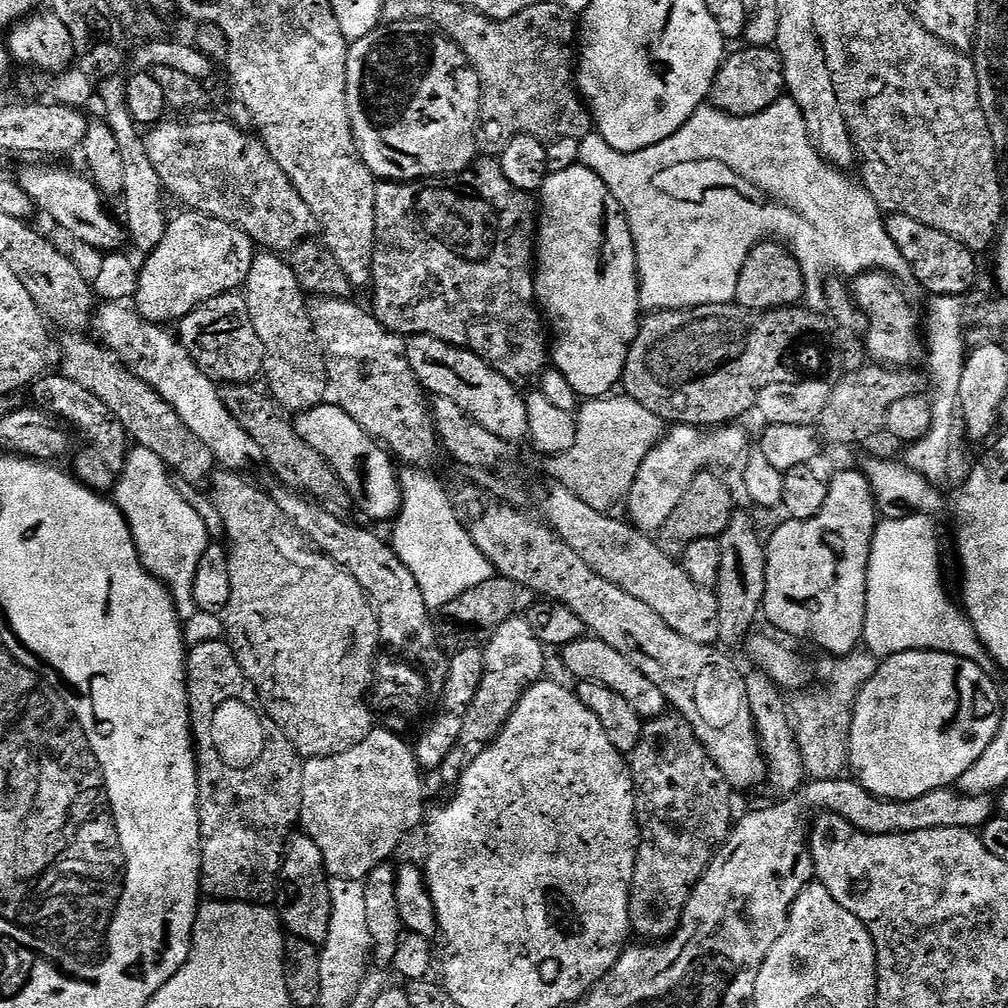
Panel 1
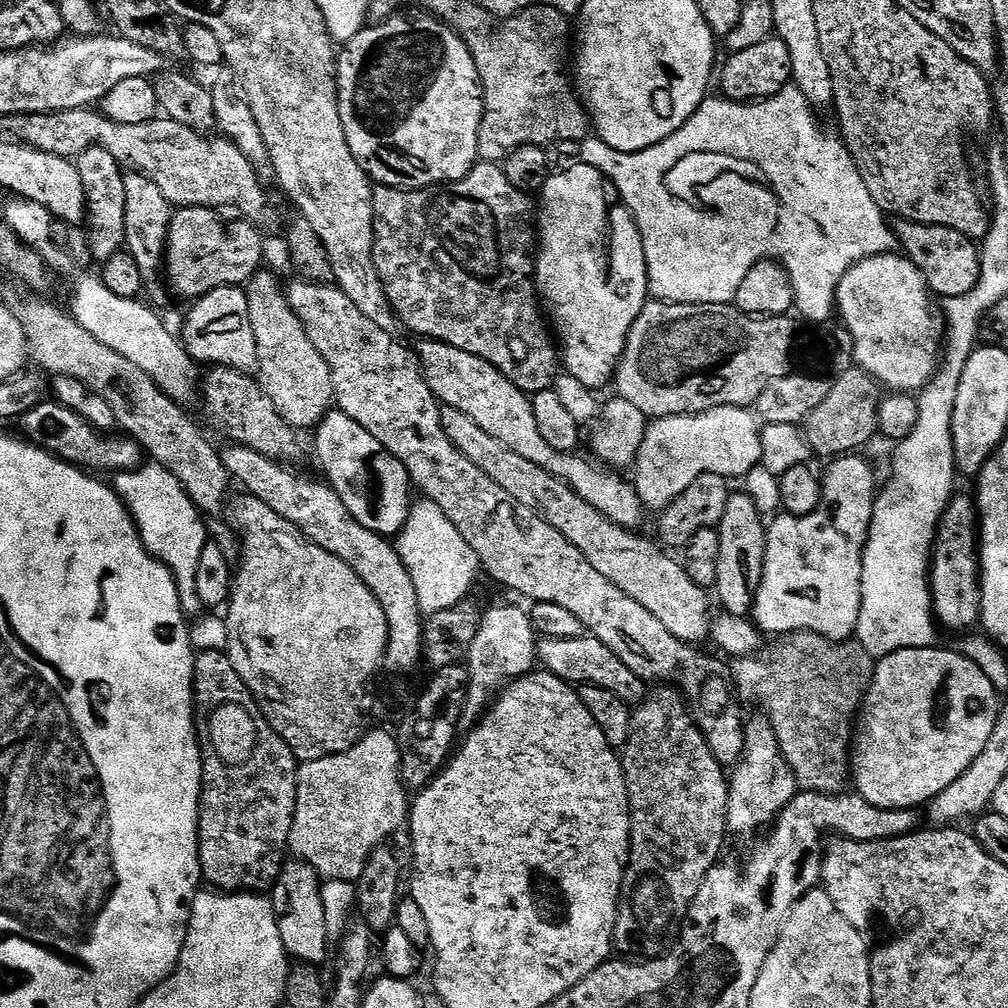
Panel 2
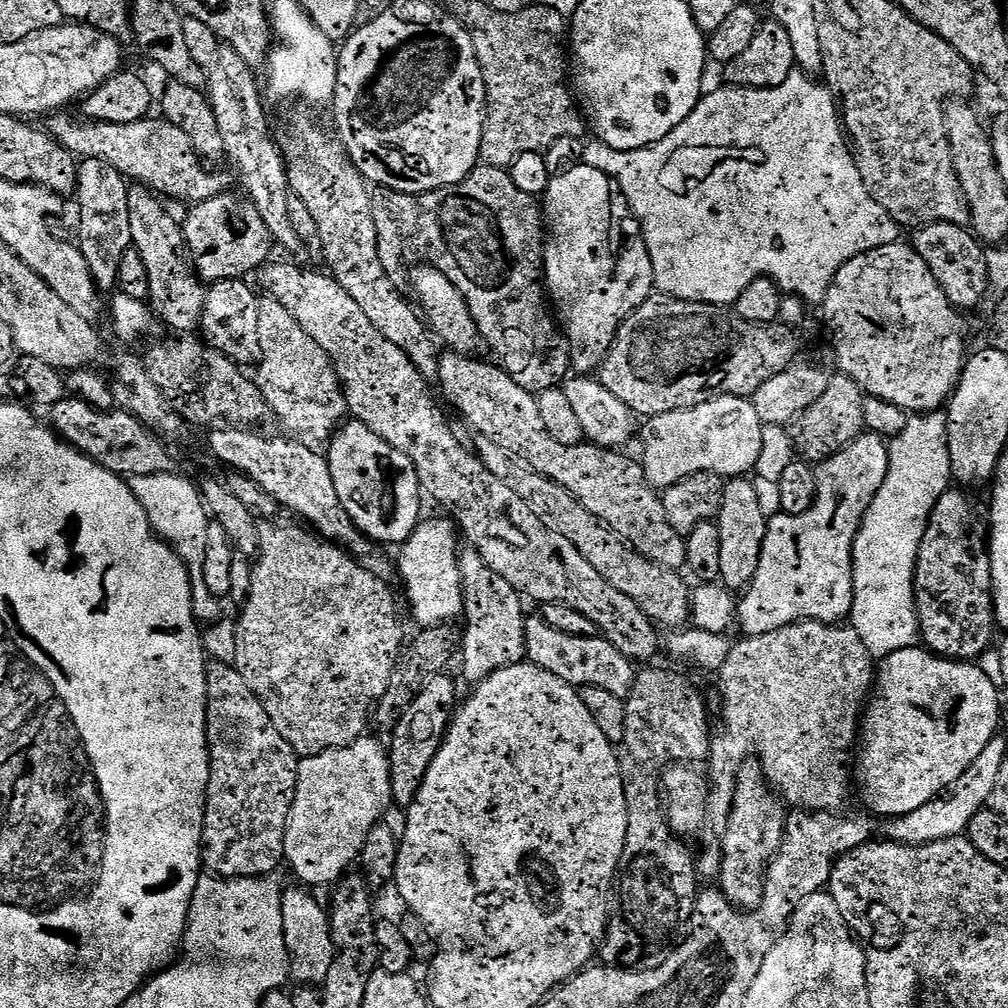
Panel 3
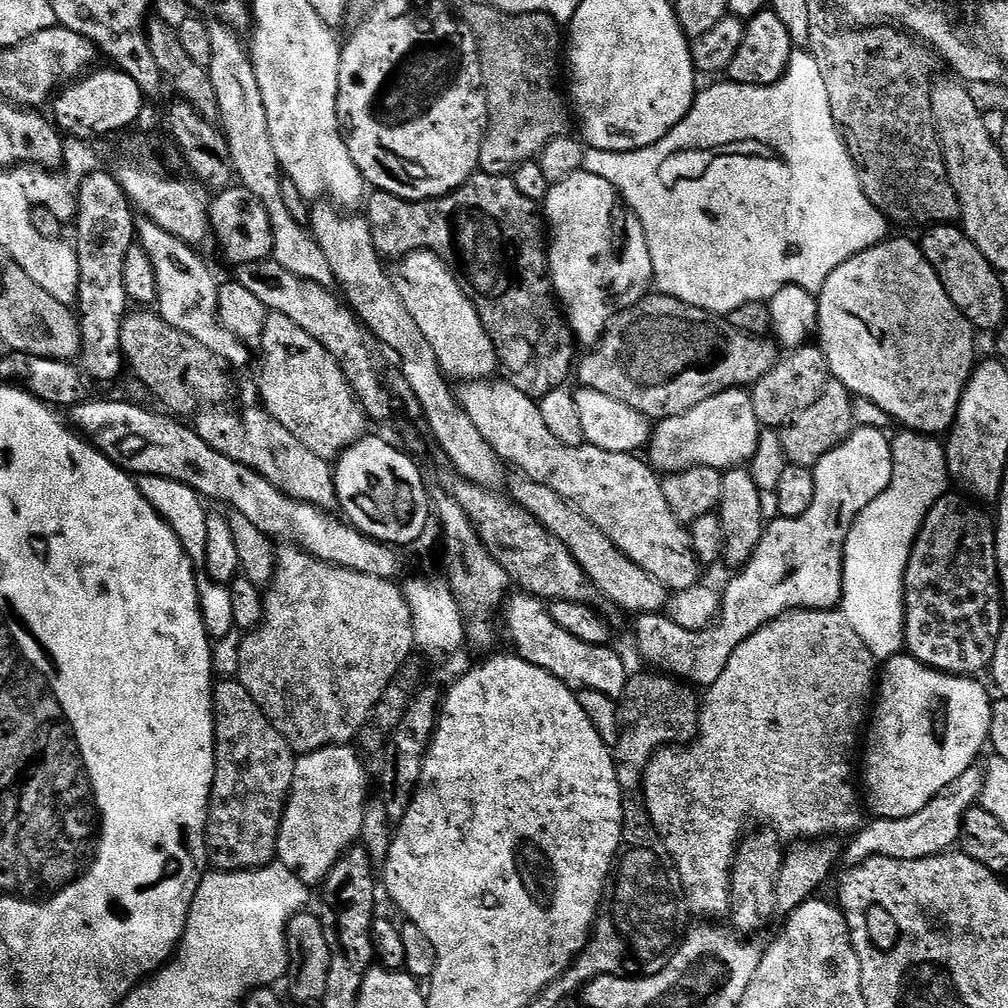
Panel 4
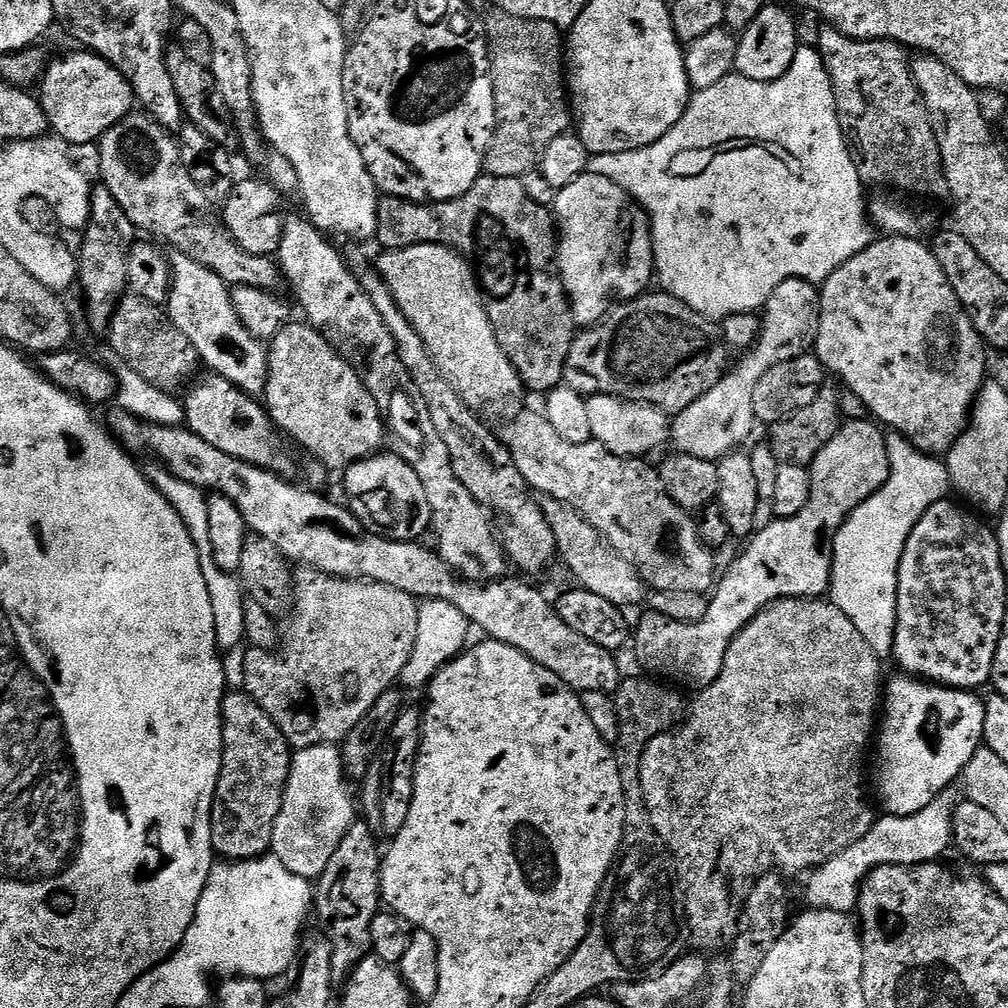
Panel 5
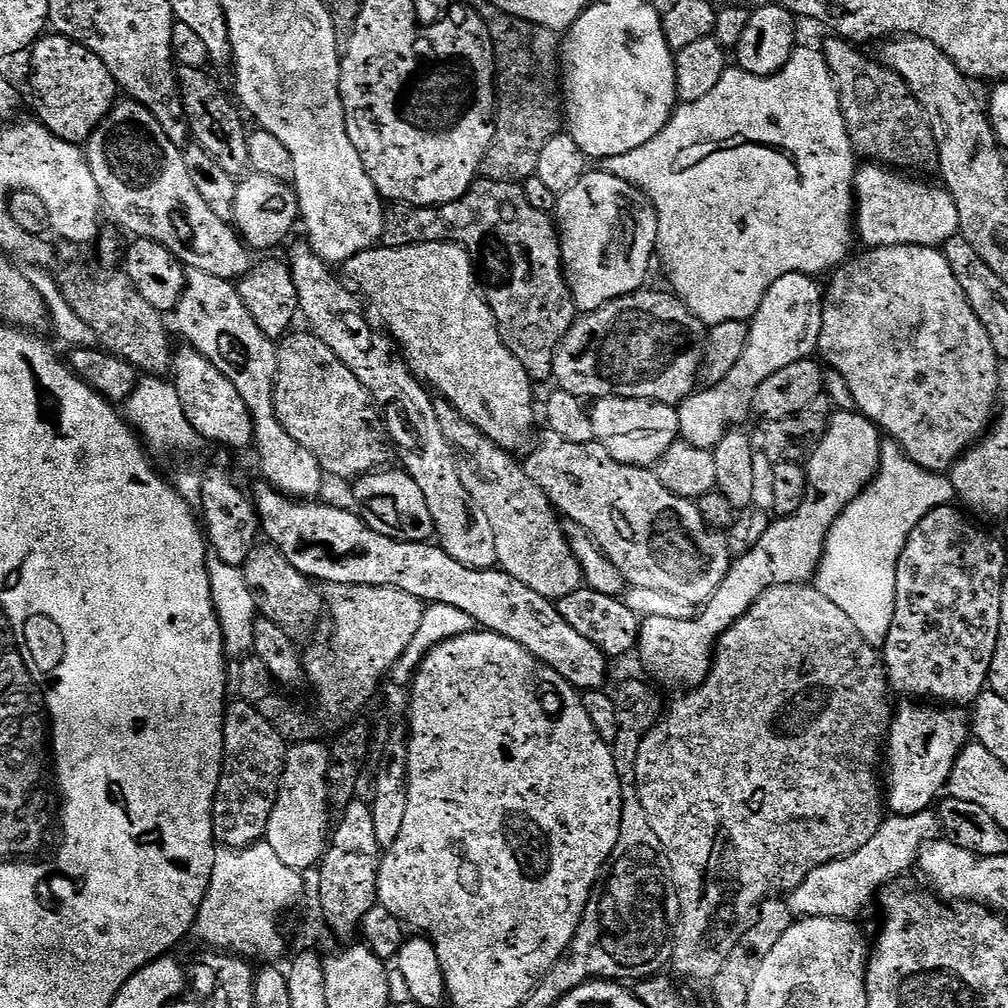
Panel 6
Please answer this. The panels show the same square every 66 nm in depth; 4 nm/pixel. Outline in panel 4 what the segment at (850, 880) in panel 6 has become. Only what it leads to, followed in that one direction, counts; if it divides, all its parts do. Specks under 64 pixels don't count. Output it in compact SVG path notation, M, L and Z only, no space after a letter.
M970 770L959 776L954 782L950 782L950 786L943 788L929 804L922 806L922 810L918 810L918 814L910 814L910 818L894 818L893 820L876 818L871 821L873 824L865 823L849 839L853 840L843 849L843 863L848 866L860 864L872 856L917 860L949 851L960 839L965 814L971 808L977 807L983 785L983 771Z

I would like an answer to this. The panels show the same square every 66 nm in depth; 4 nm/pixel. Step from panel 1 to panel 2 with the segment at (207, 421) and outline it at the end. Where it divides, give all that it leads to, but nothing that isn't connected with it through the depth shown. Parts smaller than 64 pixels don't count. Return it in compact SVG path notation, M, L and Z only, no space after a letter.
M80 272L72 280L72 305L70 311L82 330L90 330L98 342L106 342L110 350L118 350L122 358L134 362L138 370L150 374L150 378L166 395L177 402L185 402L192 396L192 368L194 361L184 349L181 337L176 336L160 321L152 308L143 304L143 299L118 298L118 294L106 290L99 275Z

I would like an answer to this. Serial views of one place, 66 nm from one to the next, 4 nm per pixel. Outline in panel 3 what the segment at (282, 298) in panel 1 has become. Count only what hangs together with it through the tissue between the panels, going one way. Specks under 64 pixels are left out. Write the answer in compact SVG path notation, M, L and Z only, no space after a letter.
M264 298L259 303L260 373L255 373L254 379L262 390L262 398L266 398L272 416L280 419L289 428L289 433L309 441L327 441L349 415L336 367L322 346L318 346L318 342L314 342L298 322L294 322L294 317L282 307L282 302Z

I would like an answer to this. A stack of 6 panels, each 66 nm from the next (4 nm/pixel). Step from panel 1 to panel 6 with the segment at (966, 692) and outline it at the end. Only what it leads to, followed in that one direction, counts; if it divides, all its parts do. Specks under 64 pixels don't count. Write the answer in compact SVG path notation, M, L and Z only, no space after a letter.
M920 702L901 704L904 705L895 709L886 741L886 804L897 816L913 816L929 811L945 791L950 770L954 768L954 762L964 745L969 743L970 720L960 713L963 711L949 710L944 706L925 706Z

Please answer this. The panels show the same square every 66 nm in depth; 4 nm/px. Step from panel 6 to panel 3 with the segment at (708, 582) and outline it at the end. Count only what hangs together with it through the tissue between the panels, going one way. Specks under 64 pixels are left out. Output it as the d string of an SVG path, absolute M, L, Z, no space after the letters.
M451 350L440 358L438 385L444 396L468 419L473 433L490 438L490 442L502 446L522 462L526 462L538 474L558 482L594 518L607 524L614 536L620 537L628 547L633 548L655 564L673 570L683 569L686 562L685 537L679 536L666 522L666 510L661 493L649 484L644 476L643 464L623 456L623 451L600 448L597 444L585 442L578 446L562 446L546 434L538 411L536 396L522 390L510 374L506 374L495 363L472 360L471 355Z

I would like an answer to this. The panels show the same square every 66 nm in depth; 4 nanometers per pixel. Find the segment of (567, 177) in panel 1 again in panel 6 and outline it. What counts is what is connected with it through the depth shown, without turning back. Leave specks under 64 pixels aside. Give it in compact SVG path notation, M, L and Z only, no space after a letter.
M589 170L577 184L570 186L570 190L559 193L554 220L558 225L564 278L568 281L572 300L581 313L598 310L645 287L644 279L656 256L658 218L654 206L639 188L630 186L630 182L622 182L622 178L614 178L614 174Z

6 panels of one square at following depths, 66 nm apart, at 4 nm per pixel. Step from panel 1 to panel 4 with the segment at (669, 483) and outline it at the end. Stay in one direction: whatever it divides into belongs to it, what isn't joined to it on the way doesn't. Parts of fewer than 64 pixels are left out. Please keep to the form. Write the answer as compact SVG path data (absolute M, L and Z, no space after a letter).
M731 388L714 398L706 398L694 410L686 410L686 414L678 414L674 418L659 421L652 429L652 439L646 449L647 459L657 473L671 474L685 472L688 468L718 468L727 470L747 465L758 446L762 426L754 414L754 402L751 391L742 388Z

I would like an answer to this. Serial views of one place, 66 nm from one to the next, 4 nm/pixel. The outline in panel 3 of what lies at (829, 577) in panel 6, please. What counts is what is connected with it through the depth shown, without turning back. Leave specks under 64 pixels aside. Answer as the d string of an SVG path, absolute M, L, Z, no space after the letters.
M943 411L925 412L911 417L902 434L891 437L888 446L888 473L882 490L870 502L864 521L854 542L852 551L852 577L854 578L854 602L850 627L862 638L866 650L874 658L883 658L898 650L917 647L920 640L920 623L916 617L916 595L914 594L914 574L918 550L926 534L926 526L938 498L948 491L953 483L950 466L950 446L948 445L948 418Z

